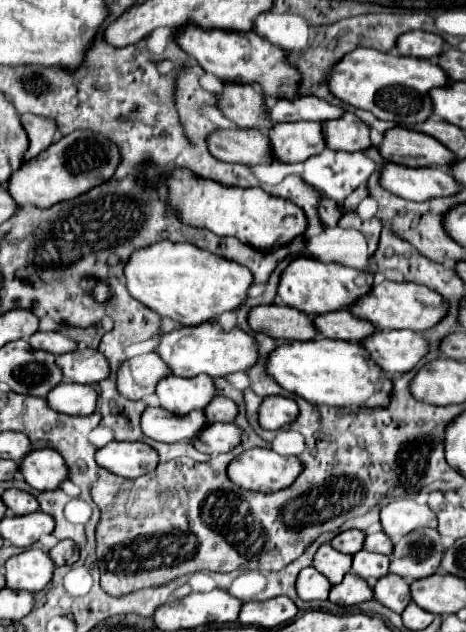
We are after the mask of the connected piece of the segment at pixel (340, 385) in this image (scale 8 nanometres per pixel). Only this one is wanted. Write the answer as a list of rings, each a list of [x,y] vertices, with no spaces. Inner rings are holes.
[[[328,337],[280,345],[268,359],[268,373],[286,391],[304,397],[314,405],[384,409],[384,405],[388,405],[388,393],[392,391],[392,379],[368,357],[362,345],[332,341]]]

